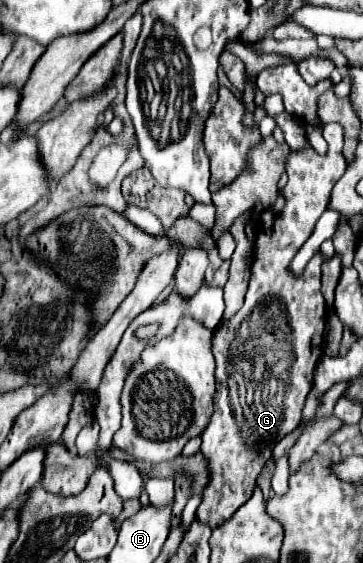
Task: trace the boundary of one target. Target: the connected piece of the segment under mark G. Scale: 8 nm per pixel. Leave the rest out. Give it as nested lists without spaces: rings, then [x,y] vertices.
[[[326,124],[324,140],[328,142],[328,152],[324,156],[316,154],[310,146],[302,150],[292,150],[286,158],[288,184],[278,194],[278,204],[274,206],[272,222],[260,222],[258,234],[252,248],[252,266],[248,290],[242,308],[228,320],[224,320],[212,332],[212,354],[216,358],[216,394],[214,394],[214,414],[206,432],[202,432],[202,454],[208,458],[210,484],[202,492],[202,504],[196,512],[196,520],[216,528],[224,524],[242,504],[246,504],[254,492],[256,478],[264,470],[266,462],[272,458],[272,448],[278,440],[290,434],[298,422],[304,408],[304,400],[312,388],[314,368],[322,356],[324,328],[326,328],[326,304],[320,292],[320,266],[324,262],[322,254],[306,264],[302,274],[294,274],[288,266],[300,246],[312,236],[314,224],[330,204],[330,192],[336,180],[346,170],[346,160],[342,156],[342,126]]]

